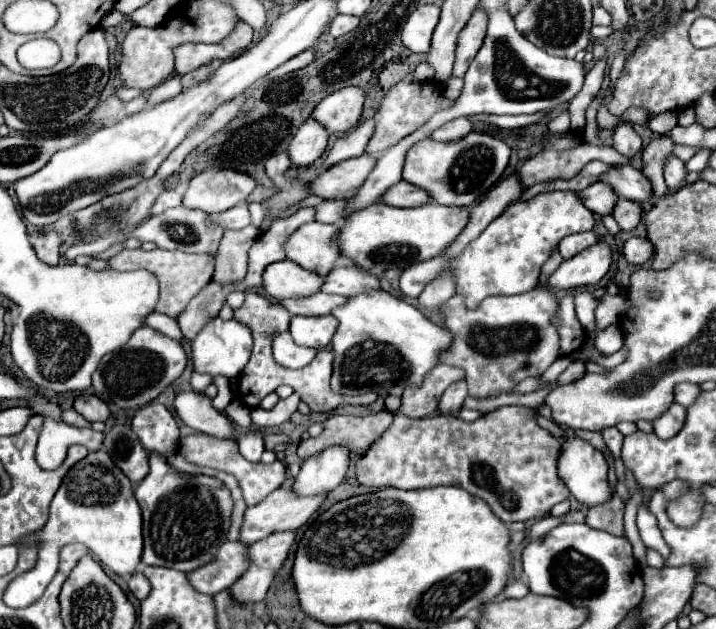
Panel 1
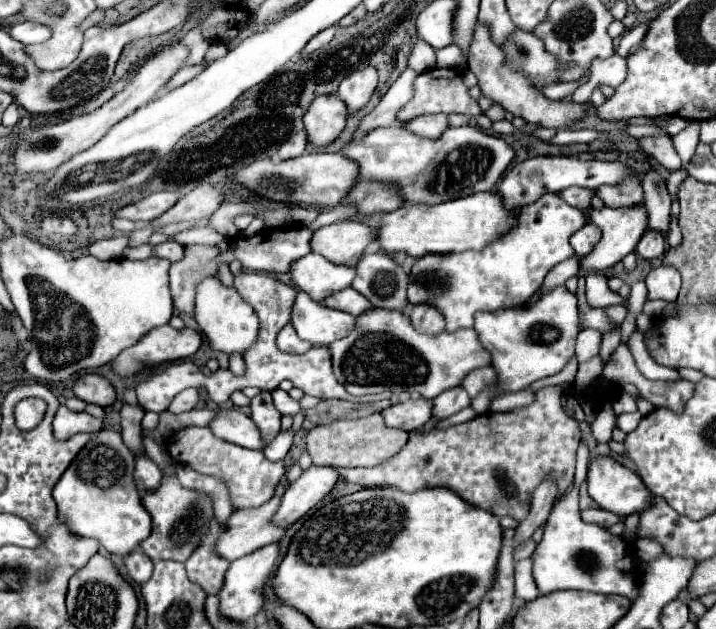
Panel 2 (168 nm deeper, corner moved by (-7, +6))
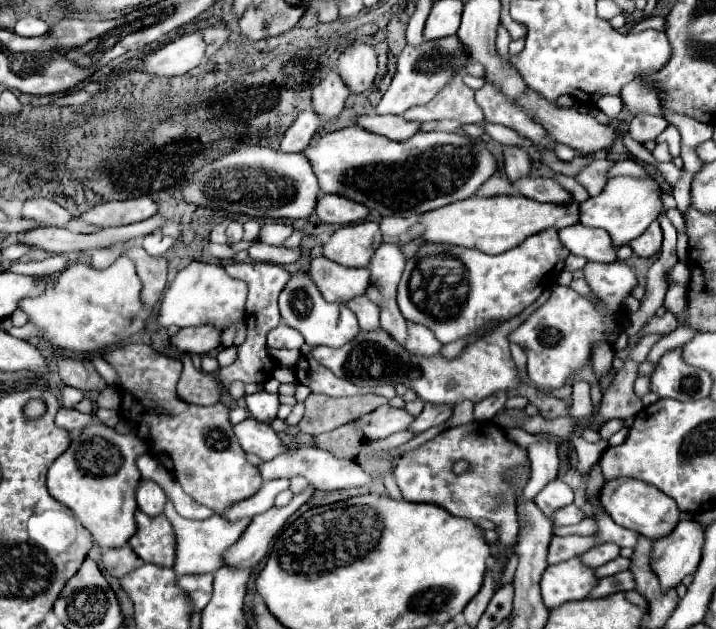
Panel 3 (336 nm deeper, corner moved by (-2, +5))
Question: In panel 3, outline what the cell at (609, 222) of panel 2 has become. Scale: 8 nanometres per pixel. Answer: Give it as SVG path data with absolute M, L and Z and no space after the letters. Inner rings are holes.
M617 176L617 178L607 182L605 190L599 196L589 198L583 204L579 204L581 224L607 230L607 234L613 240L613 246L621 248L621 246L629 244L631 240L635 240L637 236L641 236L649 228L649 224L653 220L657 220L657 216L661 214L663 206L661 206L661 200L657 196L657 188L659 188L659 184L649 176L645 180Z

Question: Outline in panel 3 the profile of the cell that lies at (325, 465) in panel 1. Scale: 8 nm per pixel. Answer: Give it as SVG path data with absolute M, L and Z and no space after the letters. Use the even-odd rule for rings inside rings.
M307 486L303 492L295 494L291 502L283 508L269 508L265 514L259 514L251 520L243 536L223 554L225 564L237 566L237 568L249 568L257 564L269 550L269 542L275 538L275 534L281 530L281 526L287 522L291 514L295 514L311 496L313 486Z

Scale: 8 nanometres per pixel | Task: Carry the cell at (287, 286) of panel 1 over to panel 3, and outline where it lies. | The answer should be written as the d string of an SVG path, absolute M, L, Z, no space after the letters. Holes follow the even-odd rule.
M327 258L311 260L307 274L327 302L347 302L349 298L363 294L369 284L367 268L347 268Z

